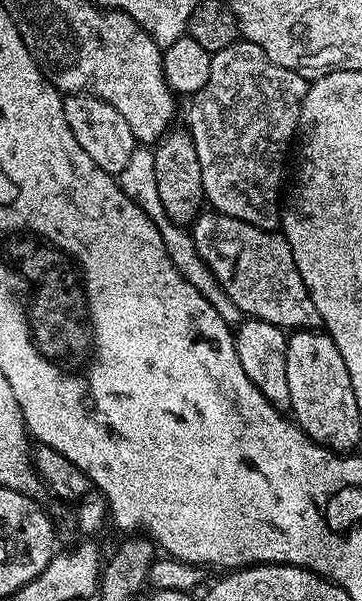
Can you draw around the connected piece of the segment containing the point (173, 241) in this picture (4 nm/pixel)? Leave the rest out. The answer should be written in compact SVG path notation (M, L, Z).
M134 146L127 166L119 177L119 182L122 193L131 197L131 201L135 205L139 205L139 209L143 209L143 213L147 217L151 217L155 229L159 229L159 237L163 237L167 257L171 257L171 261L179 269L183 278L191 281L191 285L195 285L195 289L199 289L199 293L203 293L203 297L207 297L207 301L211 301L215 313L219 313L219 317L223 317L225 323L236 324L242 318L241 311L229 300L227 293L218 285L217 278L209 272L207 265L199 257L199 253L193 245L192 234L186 228L172 223L167 217L167 212L163 210L163 201L159 201L159 188L155 186L155 157L148 146Z

